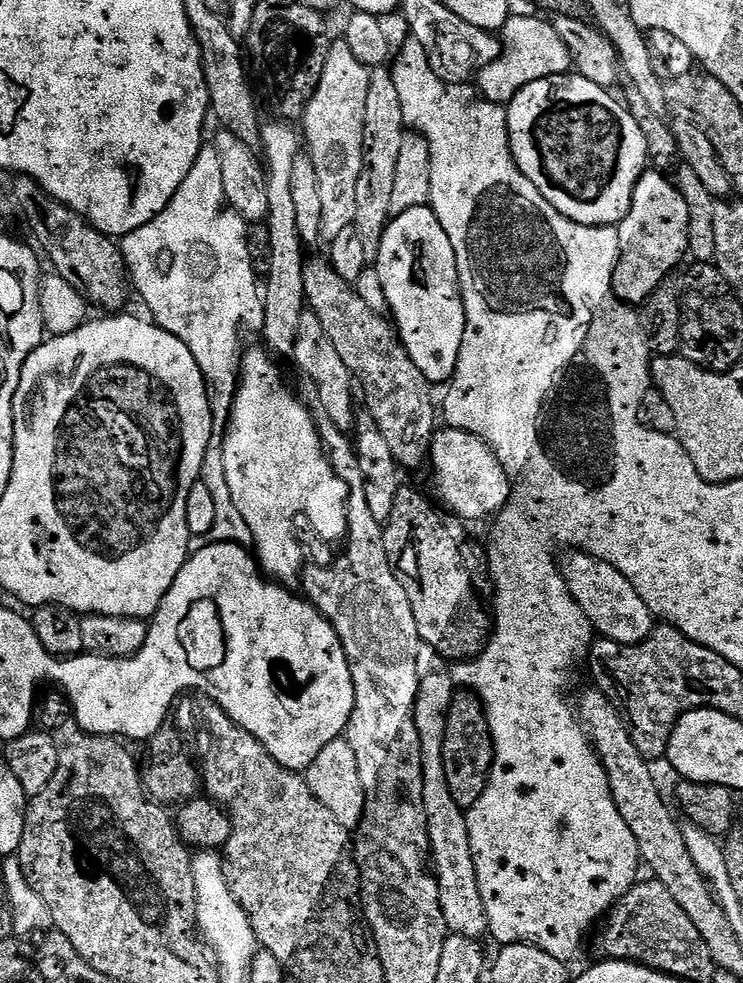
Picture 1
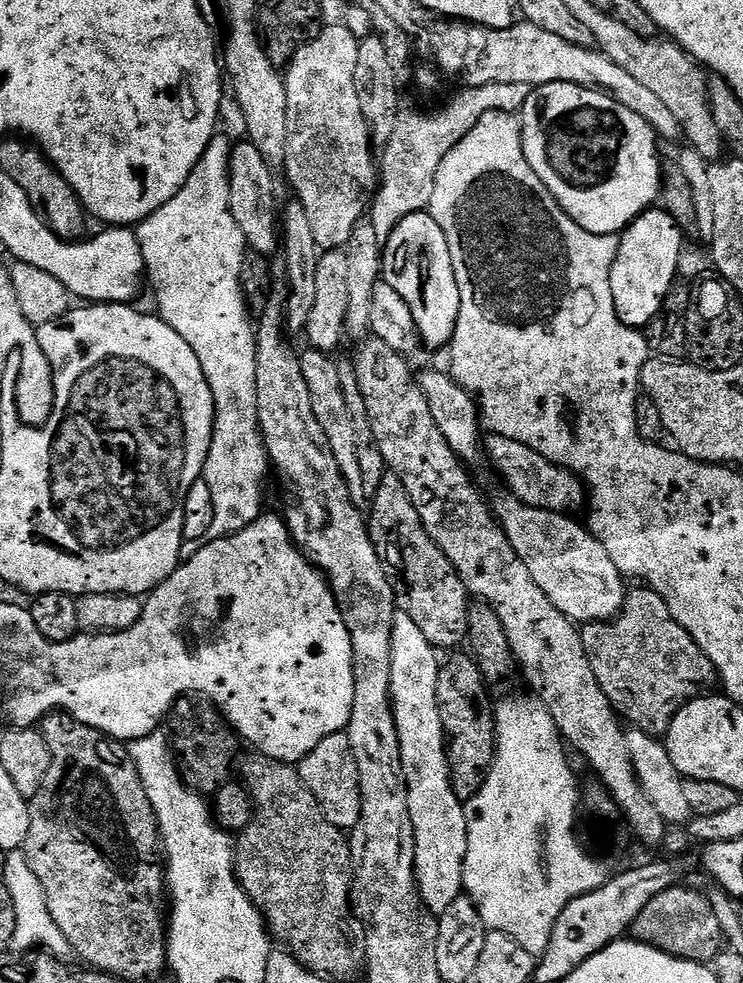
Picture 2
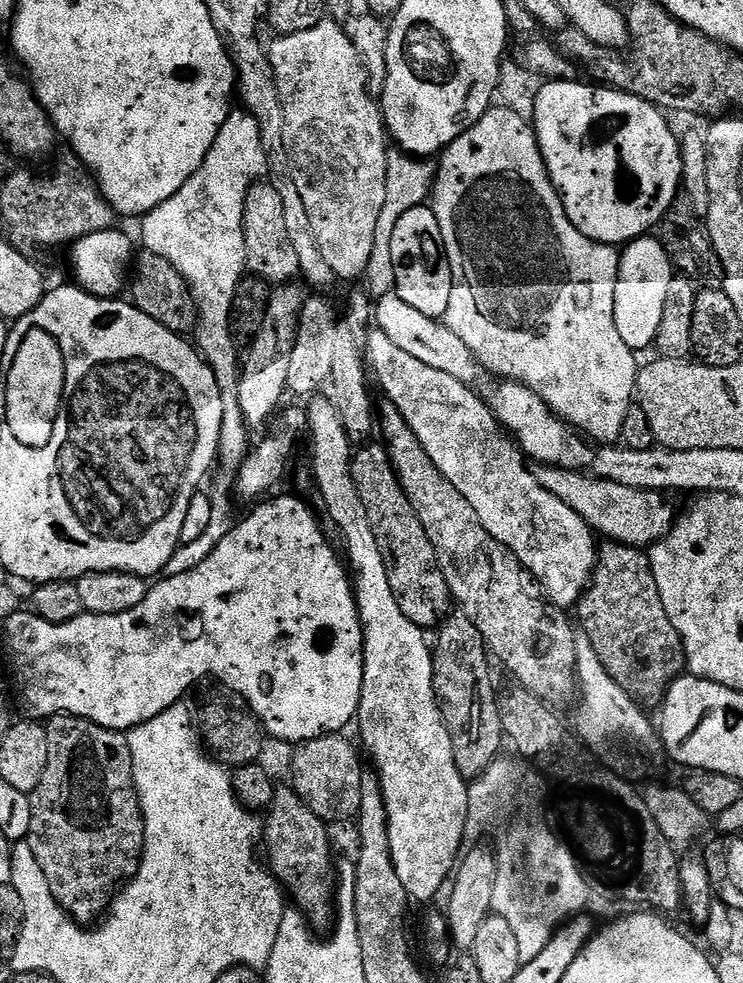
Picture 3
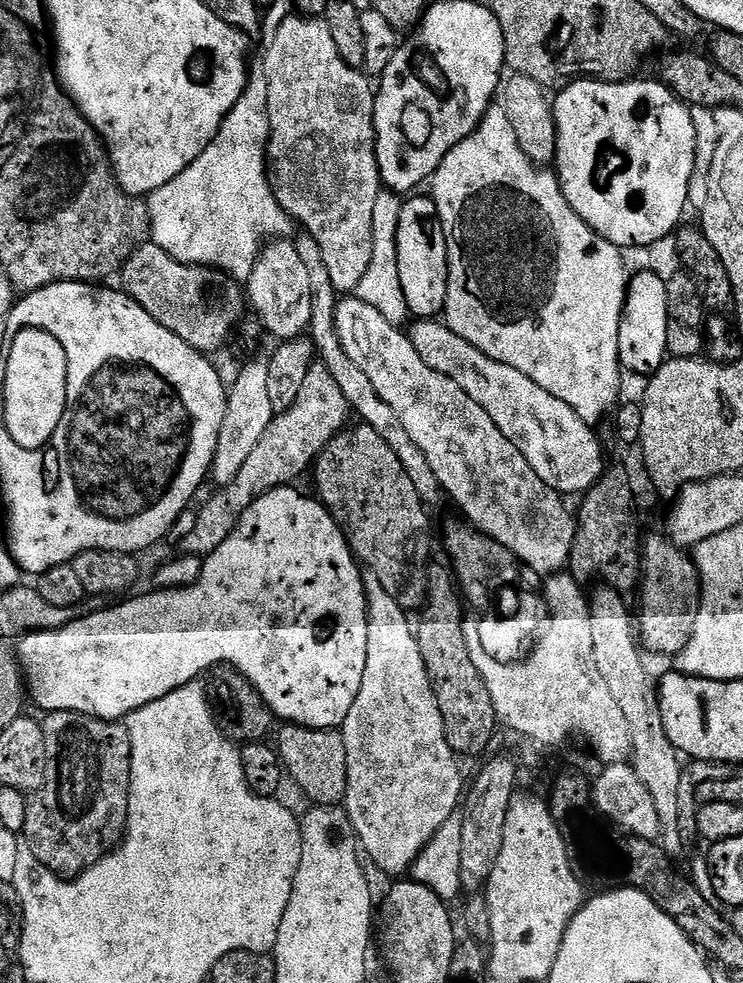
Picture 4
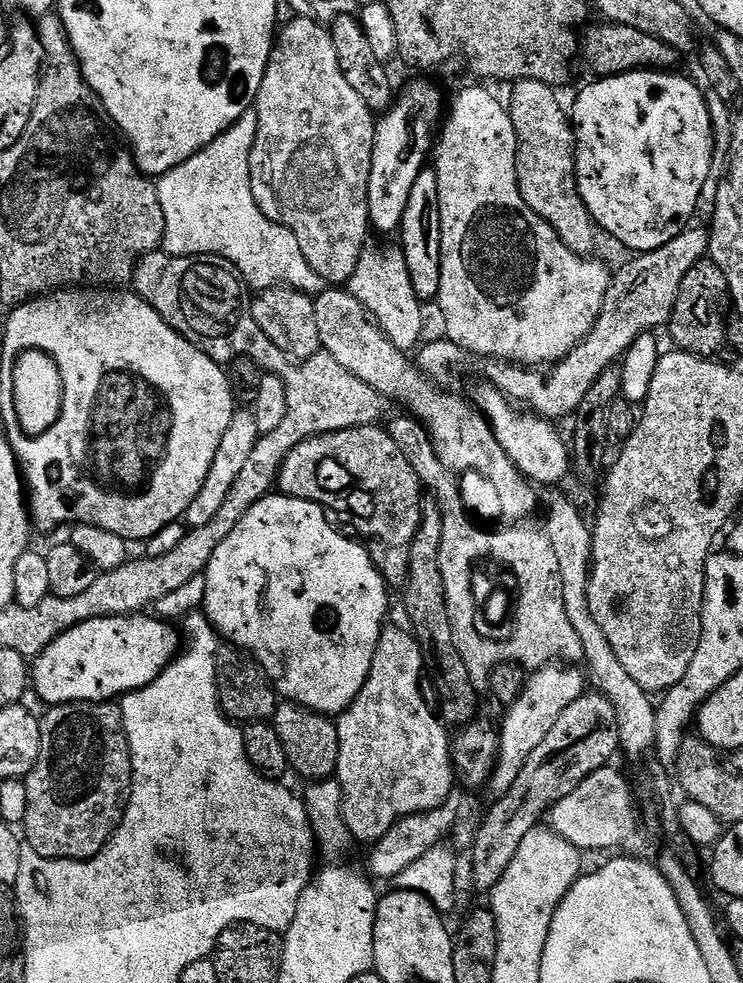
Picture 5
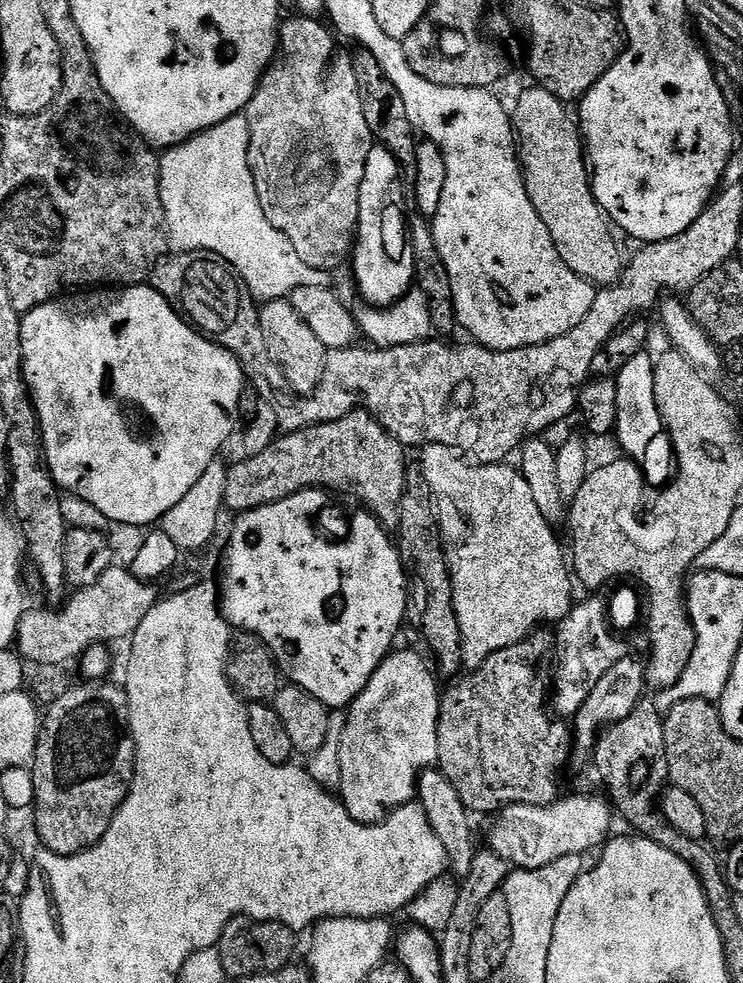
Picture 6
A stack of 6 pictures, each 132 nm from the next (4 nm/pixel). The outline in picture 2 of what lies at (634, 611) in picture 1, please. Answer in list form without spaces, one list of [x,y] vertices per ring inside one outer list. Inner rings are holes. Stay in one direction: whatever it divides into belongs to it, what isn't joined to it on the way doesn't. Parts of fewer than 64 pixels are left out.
[[[503,494],[494,500],[494,515],[504,529],[510,546],[526,562],[530,578],[542,586],[542,594],[577,625],[594,624],[620,615],[622,574],[610,558],[606,546],[583,523],[562,512],[530,508],[518,497]]]

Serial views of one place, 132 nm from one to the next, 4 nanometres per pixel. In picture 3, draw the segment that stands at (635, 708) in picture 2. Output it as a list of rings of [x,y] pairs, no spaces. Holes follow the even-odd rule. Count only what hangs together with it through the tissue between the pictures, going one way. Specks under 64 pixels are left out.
[[[605,541],[597,549],[592,581],[578,605],[580,624],[592,643],[591,655],[637,701],[663,701],[664,693],[685,671],[684,642],[670,622],[658,594],[645,551]]]

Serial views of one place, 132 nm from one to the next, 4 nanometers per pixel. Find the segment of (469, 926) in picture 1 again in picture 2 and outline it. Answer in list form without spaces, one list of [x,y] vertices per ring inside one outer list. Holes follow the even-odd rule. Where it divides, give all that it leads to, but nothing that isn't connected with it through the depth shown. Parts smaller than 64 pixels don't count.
[[[397,615],[394,626],[392,627],[392,646],[394,655],[392,658],[392,703],[396,713],[396,729],[398,730],[398,738],[400,739],[400,759],[403,760],[405,769],[410,770],[407,773],[408,781],[408,805],[410,806],[410,818],[414,826],[414,866],[416,867],[416,887],[420,890],[420,896],[424,900],[424,904],[429,910],[435,913],[444,912],[454,901],[458,899],[464,892],[464,859],[466,858],[466,814],[464,813],[464,804],[456,797],[450,782],[450,774],[448,773],[448,750],[446,747],[446,737],[444,727],[442,726],[442,718],[440,717],[440,703],[438,702],[438,682],[440,681],[441,661],[436,661],[438,655],[437,649],[426,638],[426,634],[422,634],[422,630],[418,630],[418,626],[411,618],[406,615]]]

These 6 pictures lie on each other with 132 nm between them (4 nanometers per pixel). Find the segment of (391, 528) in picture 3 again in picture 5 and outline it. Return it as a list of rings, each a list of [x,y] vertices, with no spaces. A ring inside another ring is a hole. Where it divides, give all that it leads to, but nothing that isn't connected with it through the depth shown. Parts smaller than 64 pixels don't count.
[[[383,427],[343,428],[337,432],[312,436],[306,442],[294,446],[294,450],[290,450],[280,467],[278,488],[283,495],[309,500],[325,510],[333,508],[336,512],[349,512],[352,516],[360,516],[359,535],[367,541],[370,558],[389,589],[400,590],[408,583],[410,546],[416,527],[420,525],[422,485],[418,474],[414,474],[414,466],[406,462],[406,454],[398,450],[394,438],[390,438],[390,434]]]

